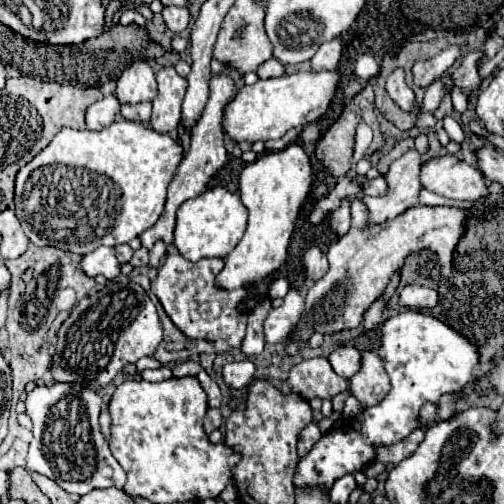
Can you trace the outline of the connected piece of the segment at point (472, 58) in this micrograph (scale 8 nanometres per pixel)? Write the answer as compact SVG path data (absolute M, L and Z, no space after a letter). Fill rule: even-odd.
M480 49L469 52L469 55L463 59L461 67L453 73L453 83L463 87L467 95L481 81L478 64L482 56L483 53Z

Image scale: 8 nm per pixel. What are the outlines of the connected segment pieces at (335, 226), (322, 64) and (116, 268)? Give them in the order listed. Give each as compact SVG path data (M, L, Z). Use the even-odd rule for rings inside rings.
M345 197L341 199L341 205L339 209L335 209L331 213L331 229L337 233L337 235L345 235L347 233L347 221L349 221L349 227L351 227L351 199Z
M333 39L323 43L311 59L313 71L333 71L341 59L341 41Z
M99 247L93 253L85 255L81 261L81 269L89 275L103 275L105 279L115 279L121 273L121 265L115 257L115 249L113 247Z

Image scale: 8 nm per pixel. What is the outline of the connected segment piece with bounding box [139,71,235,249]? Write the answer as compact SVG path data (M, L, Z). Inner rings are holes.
M223 71L221 75L215 75L211 79L211 95L209 101L205 105L205 111L201 115L201 119L193 125L193 135L191 135L191 147L189 153L185 155L185 159L181 161L173 181L169 183L169 191L167 191L167 201L165 201L165 215L161 215L161 219L157 219L157 223L153 227L149 227L145 233L139 235L141 243L151 249L157 241L163 241L167 245L173 245L173 229L175 229L175 213L179 209L179 205L187 199L197 197L201 191L205 191L209 179L225 165L227 161L227 151L223 145L223 111L225 105L233 99L235 95L235 85L229 77L227 71Z

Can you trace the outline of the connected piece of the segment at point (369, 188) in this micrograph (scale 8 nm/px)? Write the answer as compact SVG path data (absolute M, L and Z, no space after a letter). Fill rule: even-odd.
M359 177L359 181L361 181L361 187L367 195L385 195L387 183L385 183L383 177L377 177L377 179L371 179L371 181L365 179L365 177Z

